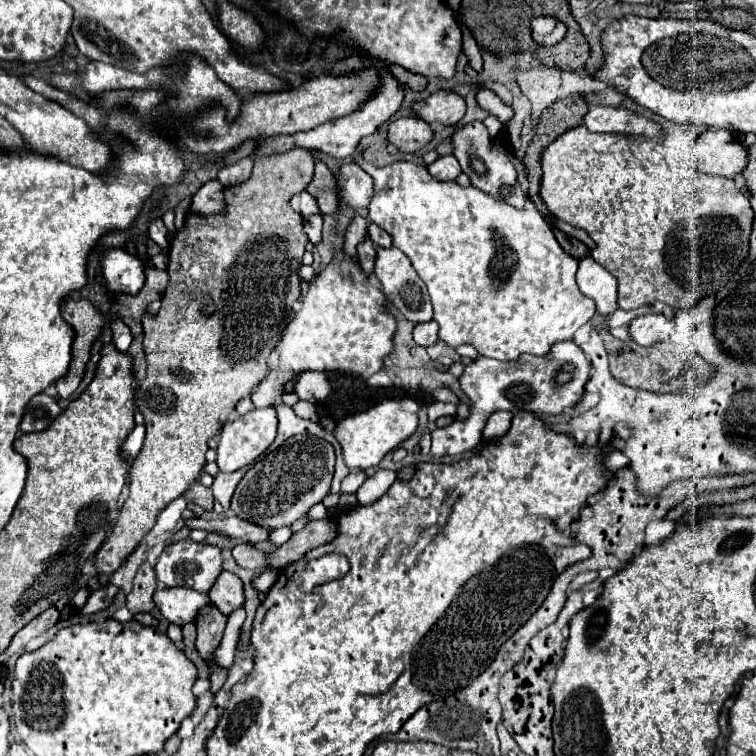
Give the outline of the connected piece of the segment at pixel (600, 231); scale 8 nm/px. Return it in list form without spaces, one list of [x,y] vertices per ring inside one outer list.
[[[584,125],[574,127],[566,131],[562,137],[558,137],[554,143],[550,143],[542,155],[542,187],[540,195],[546,203],[546,207],[560,219],[570,223],[572,227],[584,229],[594,241],[596,249],[592,251],[592,259],[598,261],[606,271],[610,271],[618,279],[618,307],[620,309],[636,309],[642,305],[652,305],[654,301],[662,301],[670,305],[672,309],[690,309],[696,305],[696,301],[718,293],[738,271],[742,261],[748,257],[748,237],[752,231],[752,219],[754,211],[750,207],[748,197],[734,185],[732,179],[718,177],[718,175],[706,175],[698,173],[692,169],[670,169],[668,159],[662,153],[662,147],[652,141],[638,141],[638,139],[628,139],[620,135],[606,135],[606,133],[590,133]]]

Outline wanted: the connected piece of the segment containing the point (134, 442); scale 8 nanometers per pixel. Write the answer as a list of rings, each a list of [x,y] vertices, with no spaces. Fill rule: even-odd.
[[[136,425],[132,429],[132,433],[126,437],[126,441],[122,445],[122,453],[132,461],[140,453],[142,443],[144,443],[144,425]]]

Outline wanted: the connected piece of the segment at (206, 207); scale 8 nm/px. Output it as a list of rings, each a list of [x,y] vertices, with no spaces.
[[[212,179],[212,183],[204,183],[192,199],[190,213],[196,213],[196,215],[226,213],[226,201],[224,201],[222,191],[224,191],[224,187],[218,179]]]

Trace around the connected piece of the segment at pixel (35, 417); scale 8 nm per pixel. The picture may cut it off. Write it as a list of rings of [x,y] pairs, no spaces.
[[[46,393],[36,395],[26,405],[26,411],[20,423],[20,433],[32,433],[32,431],[46,429],[46,425],[50,425],[60,415],[60,411],[62,409],[54,397],[48,397]]]

